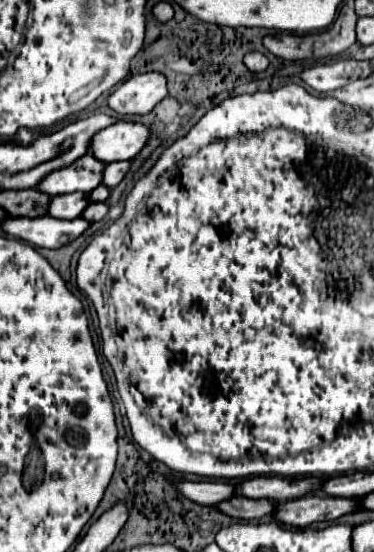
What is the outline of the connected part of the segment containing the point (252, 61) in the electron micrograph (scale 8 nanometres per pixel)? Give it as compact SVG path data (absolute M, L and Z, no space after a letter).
M247 53L245 55L245 65L249 71L265 71L269 61L263 53Z

